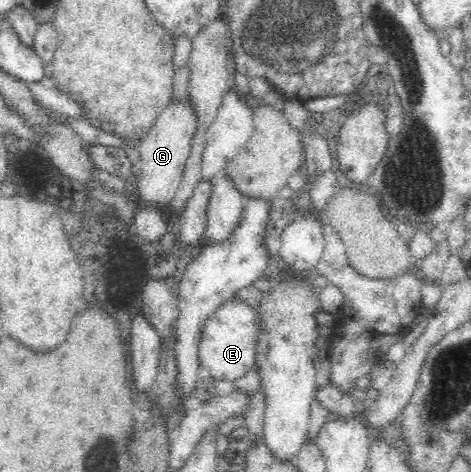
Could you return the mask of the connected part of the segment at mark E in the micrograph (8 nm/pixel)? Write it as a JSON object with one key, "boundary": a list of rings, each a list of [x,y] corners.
{"boundary":[[[237,295],[221,302],[200,330],[198,357],[200,364],[210,372],[211,380],[235,380],[253,369],[253,345],[256,343],[256,313]]]}

